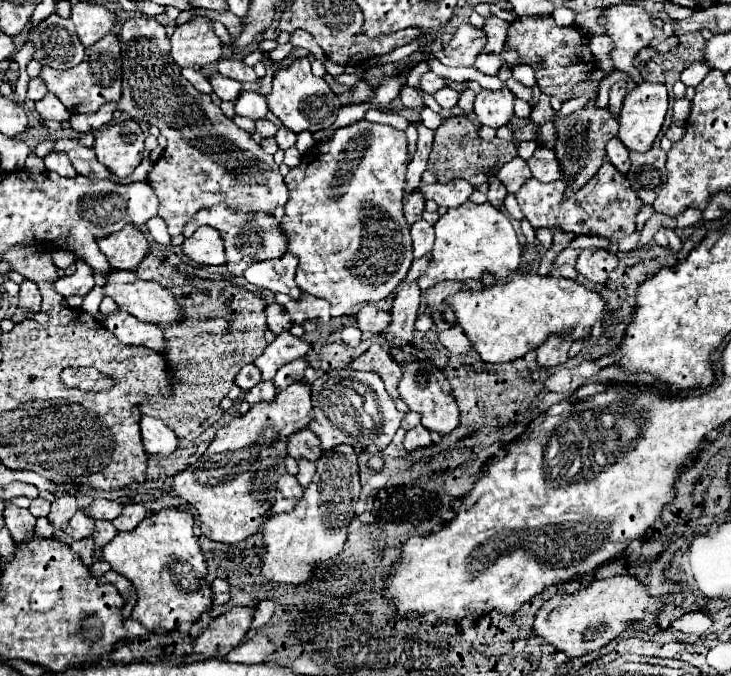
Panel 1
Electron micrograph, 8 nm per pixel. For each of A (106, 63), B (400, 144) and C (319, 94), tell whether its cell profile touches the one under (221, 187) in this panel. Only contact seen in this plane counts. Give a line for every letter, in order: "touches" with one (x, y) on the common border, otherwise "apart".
A: touches (121, 67)
B: touches (287, 190)
C: apart

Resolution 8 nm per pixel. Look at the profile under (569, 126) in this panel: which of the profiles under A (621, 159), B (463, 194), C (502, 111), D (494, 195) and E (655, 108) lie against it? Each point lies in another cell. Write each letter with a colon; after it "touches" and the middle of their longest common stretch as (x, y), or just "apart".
A: touches (605, 146)
B: apart
C: apart
D: apart
E: touches (618, 127)

